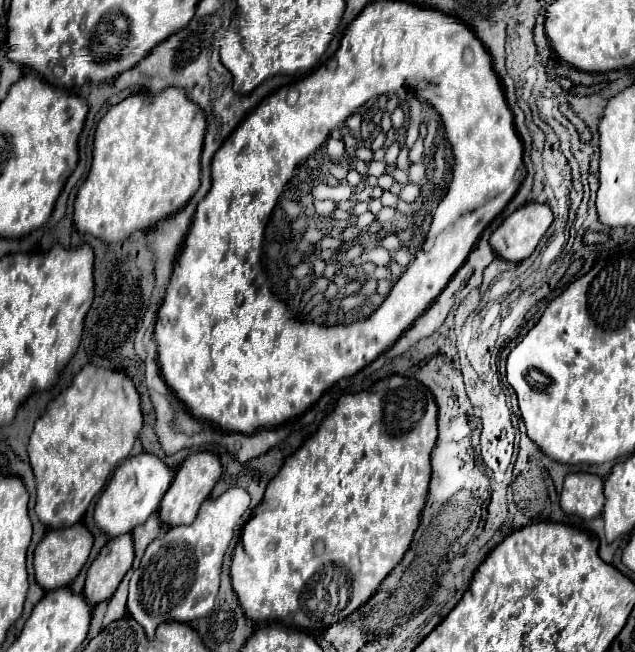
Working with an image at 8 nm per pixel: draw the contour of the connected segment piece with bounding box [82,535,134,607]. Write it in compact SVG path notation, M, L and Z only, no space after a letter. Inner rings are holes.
M130 535L110 539L86 573L86 585L82 595L88 605L94 607L102 601L108 601L118 589L126 571L132 567L132 561L134 543L130 541Z

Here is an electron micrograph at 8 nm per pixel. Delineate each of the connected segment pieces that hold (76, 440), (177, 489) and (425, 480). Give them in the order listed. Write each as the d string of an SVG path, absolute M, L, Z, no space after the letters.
M94 365L82 367L82 371L74 377L72 385L68 387L68 393L64 389L54 399L50 411L36 421L34 431L30 435L28 455L30 455L30 465L34 469L36 487L38 487L36 511L46 513L44 517L40 517L40 521L50 529L76 525L86 513L90 501L104 489L116 465L130 455L140 429L142 429L140 395L134 383L130 381L130 377L122 371L98 369Z
M208 451L190 453L182 461L182 465L178 467L178 471L176 471L176 475L174 475L168 491L162 497L162 503L160 503L160 509L158 509L160 521L164 525L168 525L168 527L192 523L194 517L196 517L196 513L198 513L198 507L210 495L212 487L220 479L220 473L222 473L222 465L220 465L220 459L214 453L208 453Z
M402 375L384 377L376 383L374 389L360 391L360 393L344 394L340 397L336 409L322 421L316 435L310 437L296 453L292 453L284 461L284 465L276 473L276 477L268 483L268 489L266 489L266 495L262 499L260 507L256 507L254 515L246 523L242 539L234 549L232 567L230 567L232 589L238 597L240 607L244 609L246 619L260 623L260 621L272 621L272 619L286 619L290 615L290 619L294 623L298 623L298 629L322 631L322 629L346 619L352 611L356 611L360 605L364 605L374 595L374 591L384 581L384 577L404 557L404 553L406 553L406 549L412 541L412 535L418 527L420 513L424 509L424 501L426 501L426 495L428 495L430 453L436 445L436 435L438 435L436 419L438 419L438 407L436 407L436 401L434 401L432 393L420 381L408 379L408 377L402 377Z

